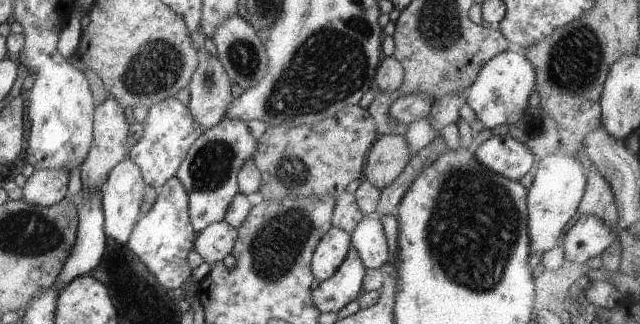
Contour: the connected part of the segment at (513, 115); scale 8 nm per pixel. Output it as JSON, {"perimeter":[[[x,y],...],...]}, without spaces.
{"perimeter":[[[506,50],[494,55],[481,66],[475,81],[466,90],[464,101],[485,128],[515,123],[523,112],[535,85],[535,70],[525,56]]]}

